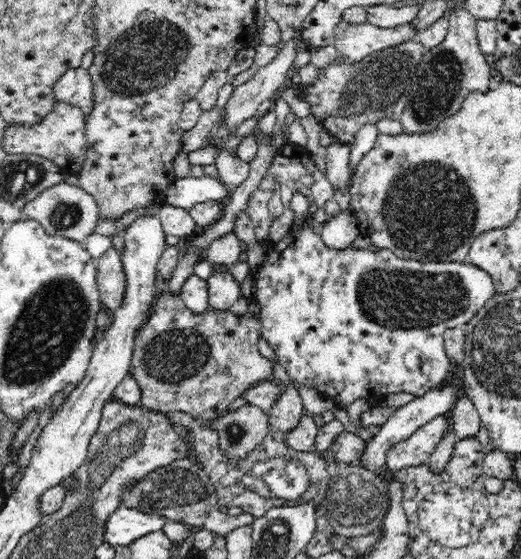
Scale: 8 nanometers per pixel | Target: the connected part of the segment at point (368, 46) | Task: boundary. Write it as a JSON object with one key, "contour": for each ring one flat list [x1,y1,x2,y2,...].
{"contour":[[414,19,409,23,387,28,369,22,352,24,341,20,334,31,334,45,338,57,344,62,353,63,379,50,415,40,416,33]]}

